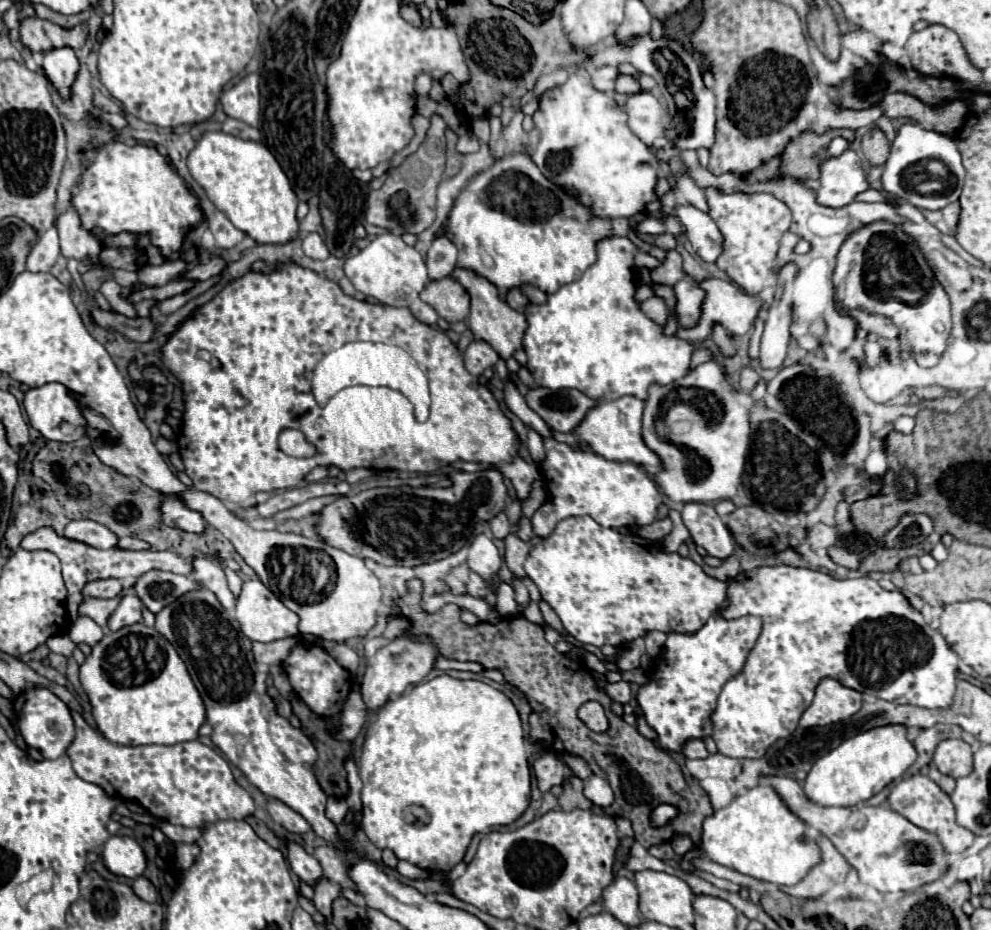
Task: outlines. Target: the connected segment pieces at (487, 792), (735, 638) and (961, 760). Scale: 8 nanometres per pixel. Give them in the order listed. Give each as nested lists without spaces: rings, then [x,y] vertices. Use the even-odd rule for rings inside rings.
[[[444,674],[444,676],[432,678],[424,684],[418,684],[410,692],[398,696],[396,700],[386,702],[378,710],[376,722],[372,722],[368,726],[366,740],[362,746],[362,756],[360,756],[360,778],[364,784],[364,788],[362,788],[362,828],[364,828],[366,836],[380,850],[390,848],[396,854],[396,858],[400,858],[400,860],[416,864],[418,868],[422,868],[426,872],[448,874],[456,864],[462,862],[466,848],[474,834],[486,832],[494,826],[508,826],[508,824],[516,822],[530,804],[530,766],[528,766],[528,756],[526,756],[526,748],[524,748],[524,730],[522,730],[518,710],[514,708],[510,698],[506,698],[500,690],[496,690],[480,680],[458,680],[458,678]]]
[[[726,598],[722,602],[722,606],[716,608],[710,614],[710,618],[706,620],[706,624],[700,630],[696,630],[694,634],[670,632],[666,642],[664,642],[664,648],[662,648],[660,656],[654,658],[654,666],[650,664],[650,668],[646,672],[648,682],[638,688],[638,706],[642,708],[648,726],[656,732],[654,744],[658,748],[666,750],[666,752],[682,752],[682,746],[688,740],[694,740],[694,738],[702,740],[706,736],[712,736],[712,720],[710,720],[710,716],[712,716],[712,712],[716,708],[718,694],[720,694],[722,686],[732,676],[742,672],[746,656],[754,648],[754,644],[756,644],[756,640],[760,636],[762,620],[758,616],[742,616],[742,618],[736,618],[736,620],[722,618],[720,610],[726,608],[728,604],[730,604],[730,600]]]
[[[944,740],[934,752],[934,764],[946,776],[968,776],[972,770],[972,746],[964,740]]]

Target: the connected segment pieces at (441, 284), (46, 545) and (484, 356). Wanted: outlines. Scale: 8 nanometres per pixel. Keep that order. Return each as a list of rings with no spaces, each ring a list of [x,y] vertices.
[[[446,276],[442,280],[432,280],[422,292],[420,298],[430,304],[438,316],[442,316],[448,322],[460,322],[468,316],[470,310],[470,298],[464,286],[456,282],[454,278]]]
[[[40,528],[32,534],[28,534],[22,540],[22,548],[24,550],[50,550],[54,552],[60,562],[62,562],[62,574],[64,574],[64,582],[68,588],[68,612],[78,612],[78,604],[82,602],[82,586],[86,582],[92,580],[115,578],[118,579],[123,589],[133,587],[140,574],[158,568],[158,570],[170,570],[174,574],[184,574],[184,576],[192,576],[192,562],[186,558],[180,558],[174,552],[168,550],[142,550],[142,552],[130,552],[130,550],[120,550],[120,548],[108,548],[108,550],[98,550],[92,548],[88,544],[82,542],[72,542],[64,536],[58,536],[52,528]]]
[[[472,340],[470,346],[464,350],[464,364],[468,368],[468,372],[472,374],[482,374],[488,366],[496,364],[498,354],[494,352],[494,348],[482,340]]]

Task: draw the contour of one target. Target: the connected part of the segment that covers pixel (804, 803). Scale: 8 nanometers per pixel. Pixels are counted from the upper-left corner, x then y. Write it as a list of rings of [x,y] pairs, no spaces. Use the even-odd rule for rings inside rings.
[[[768,778],[768,782],[800,820],[830,838],[838,852],[858,870],[864,884],[874,886],[880,892],[914,890],[922,884],[938,880],[948,870],[944,850],[936,836],[918,828],[894,810],[882,810],[888,806],[854,804],[846,808],[826,808],[808,800],[802,786],[794,778]]]

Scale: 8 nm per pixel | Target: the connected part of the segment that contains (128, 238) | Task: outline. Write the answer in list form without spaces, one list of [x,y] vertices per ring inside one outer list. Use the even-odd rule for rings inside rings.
[[[128,232],[116,234],[112,238],[106,236],[106,246],[132,246],[134,242],[136,242],[136,236],[134,234],[128,234]]]

